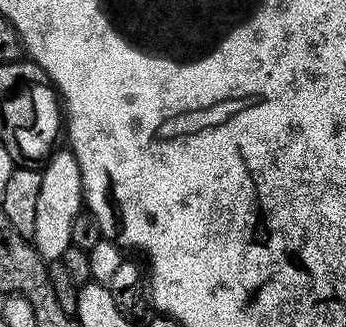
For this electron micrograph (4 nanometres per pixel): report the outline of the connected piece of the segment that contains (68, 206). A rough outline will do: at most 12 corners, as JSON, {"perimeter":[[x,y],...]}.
{"perimeter":[[68,149],[41,170],[32,243],[54,263],[71,247],[82,176]]}

